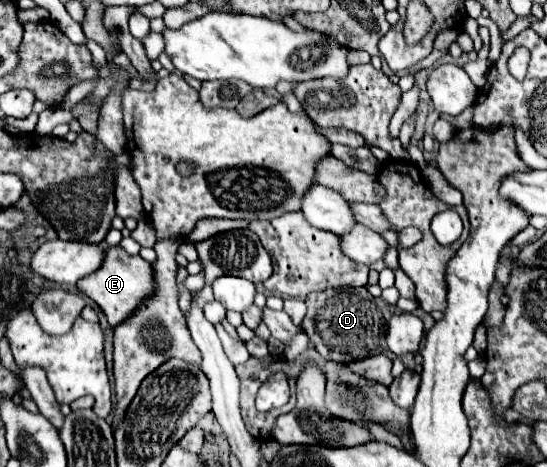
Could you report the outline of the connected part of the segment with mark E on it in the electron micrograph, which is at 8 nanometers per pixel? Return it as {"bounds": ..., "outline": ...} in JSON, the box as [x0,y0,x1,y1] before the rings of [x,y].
{"bounds":[77,245,155,327],"outline":[[[119,245],[117,247],[107,247],[101,267],[97,271],[93,271],[91,275],[83,277],[81,281],[77,281],[77,289],[81,293],[85,293],[89,299],[93,299],[101,307],[101,311],[105,311],[105,317],[107,317],[109,325],[115,327],[115,325],[119,325],[119,321],[129,317],[129,313],[147,295],[153,293],[153,289],[155,289],[153,269],[151,269],[151,263],[147,263],[143,257],[129,255]]]}

